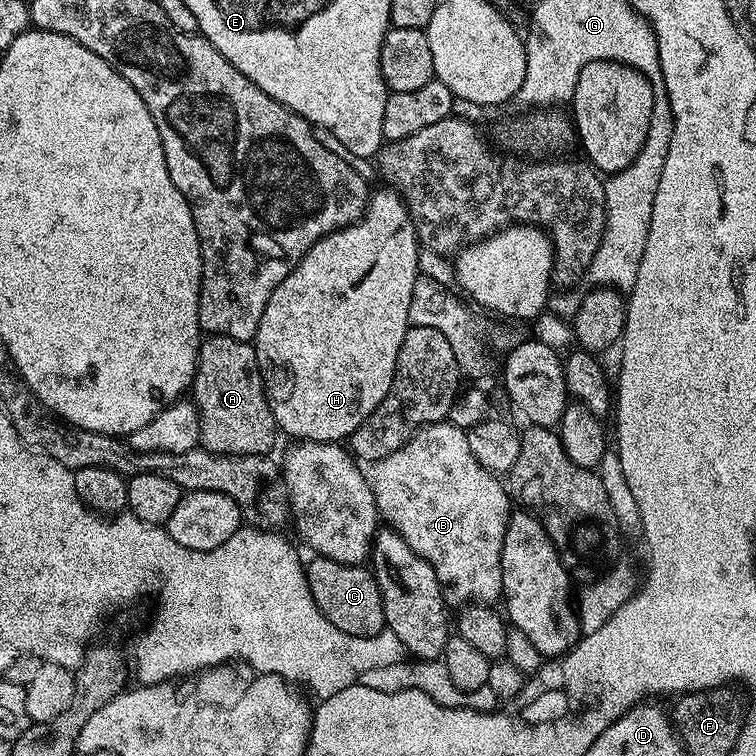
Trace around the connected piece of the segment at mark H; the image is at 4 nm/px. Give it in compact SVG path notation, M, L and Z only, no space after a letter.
M383 186L371 193L368 197L368 207L364 215L355 224L347 224L346 227L323 236L317 244L312 244L308 253L301 258L290 270L286 279L270 294L270 302L266 302L266 310L262 310L262 322L258 322L254 347L260 376L264 380L264 392L268 395L268 405L276 419L277 429L288 436L293 436L293 441L313 440L323 444L335 444L347 441L362 426L362 422L372 413L386 398L390 386L394 382L396 363L398 362L398 350L402 350L402 342L406 338L410 327L410 298L414 298L414 282L421 275L420 252L422 245L416 237L416 227L412 221L412 215L404 205L404 199L399 192L391 187Z

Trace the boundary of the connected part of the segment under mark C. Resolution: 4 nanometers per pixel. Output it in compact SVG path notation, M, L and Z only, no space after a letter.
M316 556L306 564L310 594L322 610L324 617L338 630L355 636L373 636L385 631L382 594L378 590L375 575L367 567L358 564L339 564L325 556Z

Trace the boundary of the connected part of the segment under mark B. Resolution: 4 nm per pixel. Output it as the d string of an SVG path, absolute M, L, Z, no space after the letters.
M455 422L427 424L424 428L417 428L416 432L401 448L394 450L394 454L375 461L371 468L370 483L372 493L376 499L377 513L382 517L383 523L384 520L388 523L385 525L390 526L391 531L397 532L417 554L422 558L426 558L426 562L430 562L440 587L444 589L445 601L449 605L456 604L455 606L463 606L469 602L491 605L493 602L499 601L502 596L502 542L506 538L506 526L510 515L510 507L508 508L508 504L510 505L510 493L497 473L486 470L486 466L482 466L482 462L478 462L478 458L474 458L474 453L470 450L467 431L459 428Z

